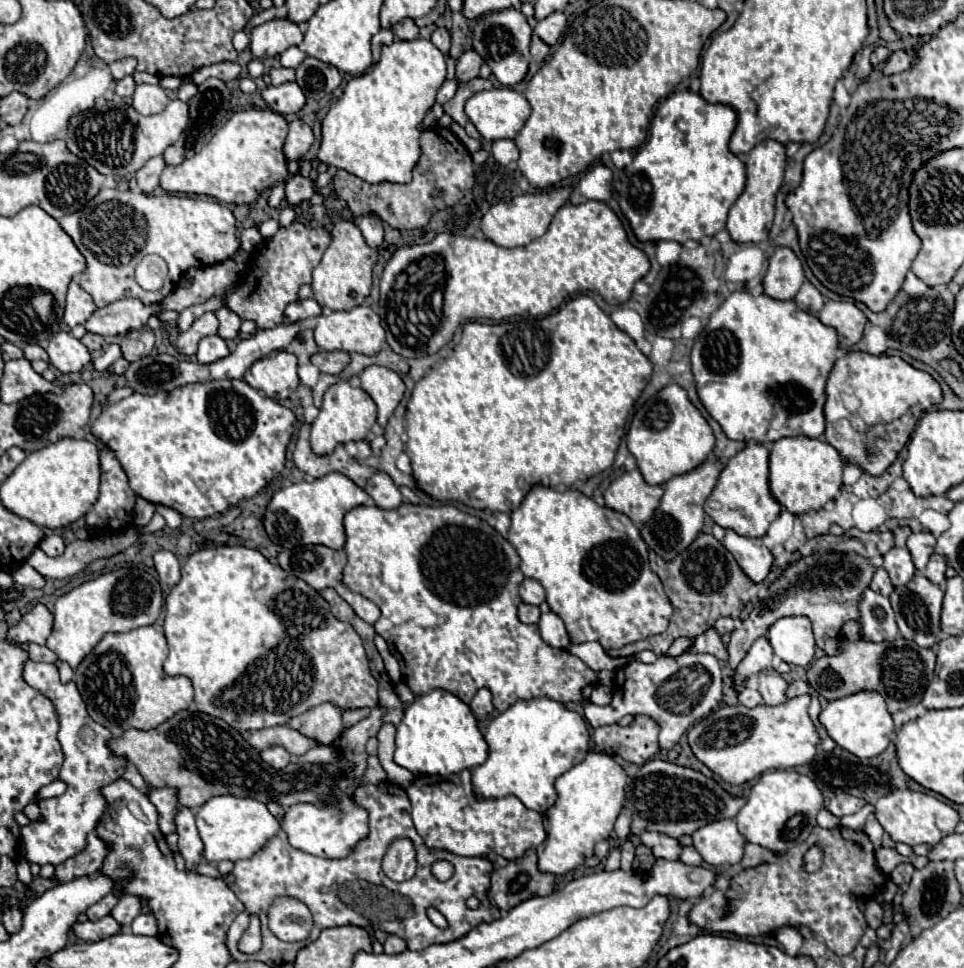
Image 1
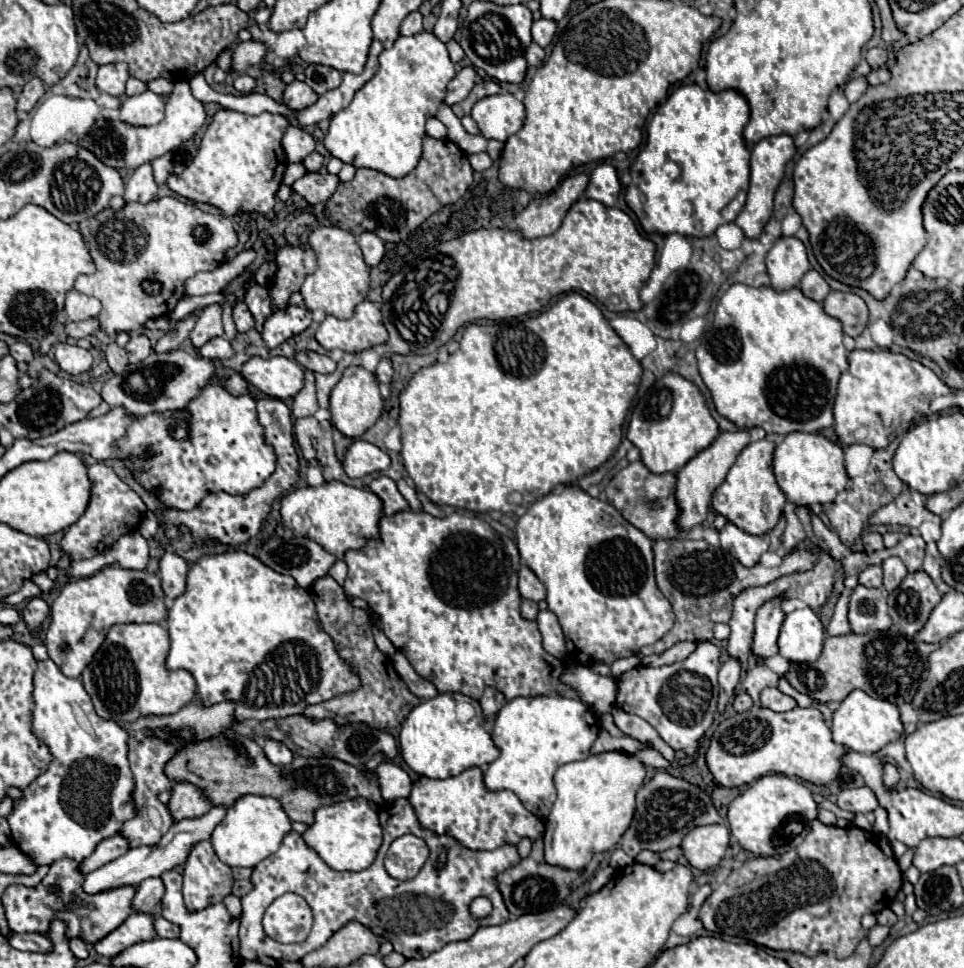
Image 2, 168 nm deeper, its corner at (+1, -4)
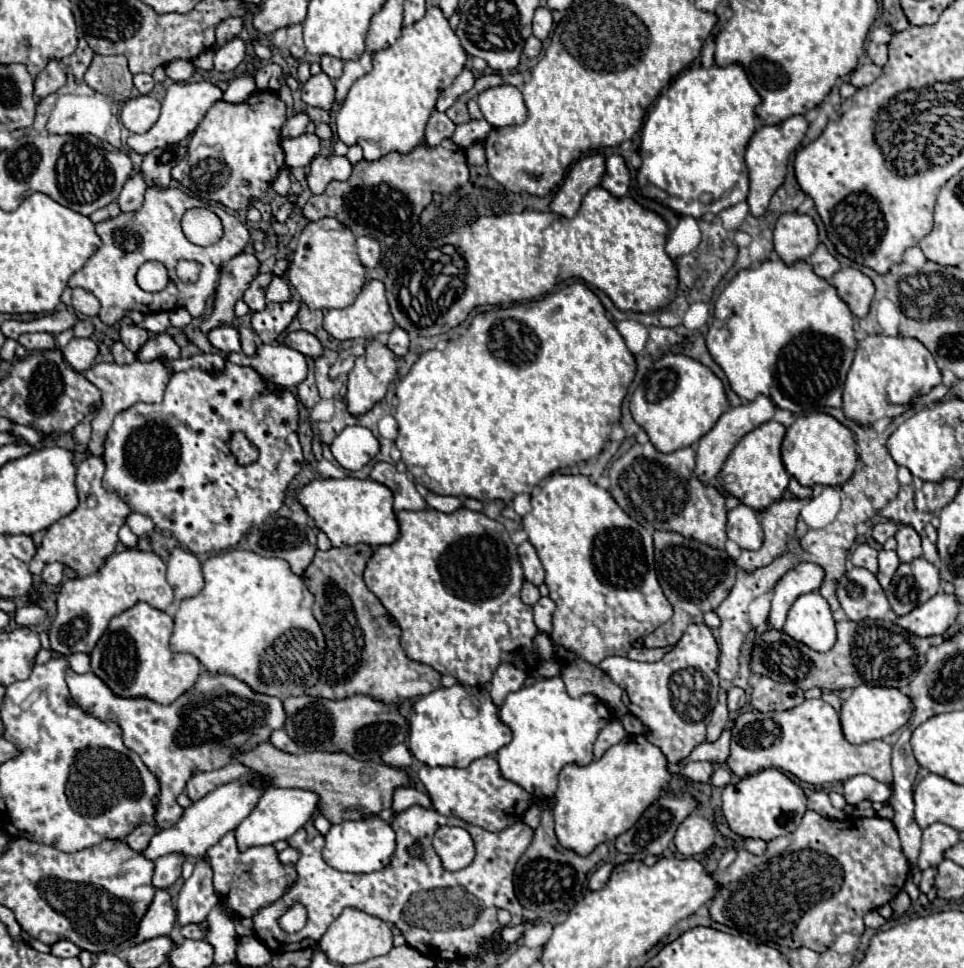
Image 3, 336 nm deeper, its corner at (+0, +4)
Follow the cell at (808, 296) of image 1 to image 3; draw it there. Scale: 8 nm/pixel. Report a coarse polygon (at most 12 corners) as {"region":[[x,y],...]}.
{"region":[[825,244],[807,260],[815,274],[831,280],[841,268],[837,258]]}

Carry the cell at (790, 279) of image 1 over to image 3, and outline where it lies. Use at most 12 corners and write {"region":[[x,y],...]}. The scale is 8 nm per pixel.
{"region":[[781,214],[773,230],[785,262],[805,260],[819,244],[809,214]]}

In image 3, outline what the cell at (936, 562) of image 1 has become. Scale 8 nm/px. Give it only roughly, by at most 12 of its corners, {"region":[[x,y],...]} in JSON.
{"region":[[923,534],[923,558],[939,560],[937,548],[927,534]]}

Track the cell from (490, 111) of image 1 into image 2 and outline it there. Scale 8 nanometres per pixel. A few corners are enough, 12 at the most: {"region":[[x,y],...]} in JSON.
{"region":[[510,92],[472,106],[486,140],[506,142],[522,128],[524,104]]}

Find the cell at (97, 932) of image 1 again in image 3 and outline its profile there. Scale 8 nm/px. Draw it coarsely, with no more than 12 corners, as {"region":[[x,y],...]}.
{"region":[[159,888],[137,936],[125,944],[171,934],[177,910],[167,890]]}

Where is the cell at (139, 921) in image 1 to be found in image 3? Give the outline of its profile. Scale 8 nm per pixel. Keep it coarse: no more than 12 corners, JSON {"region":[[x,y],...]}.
{"region":[[199,924],[183,926],[181,934],[185,938],[203,940],[205,928]]}

